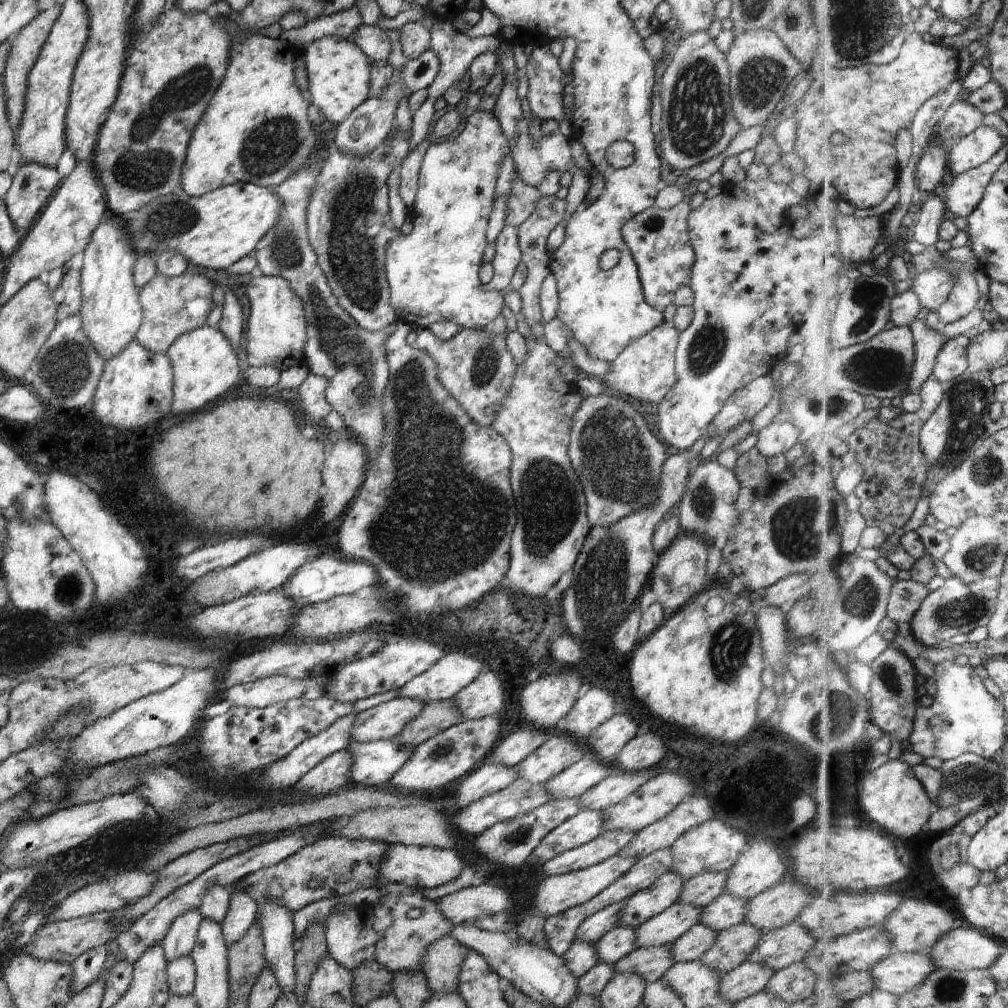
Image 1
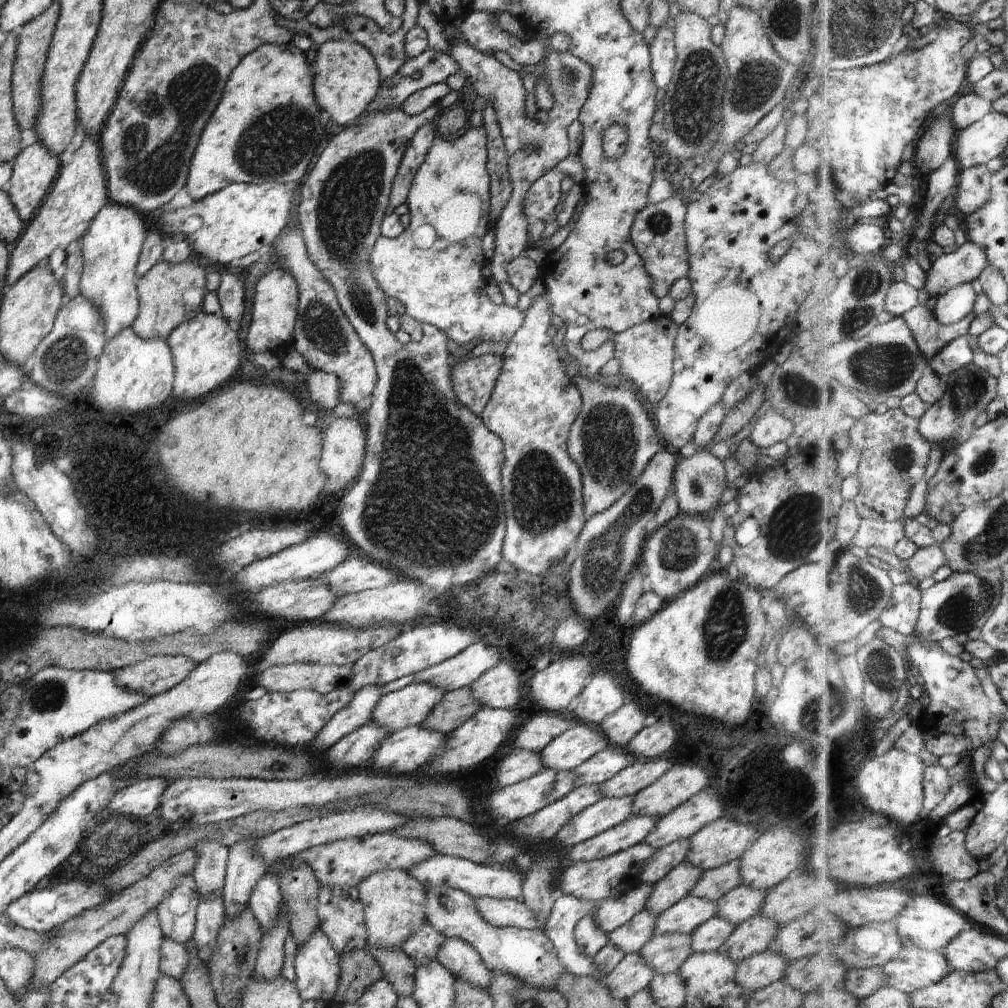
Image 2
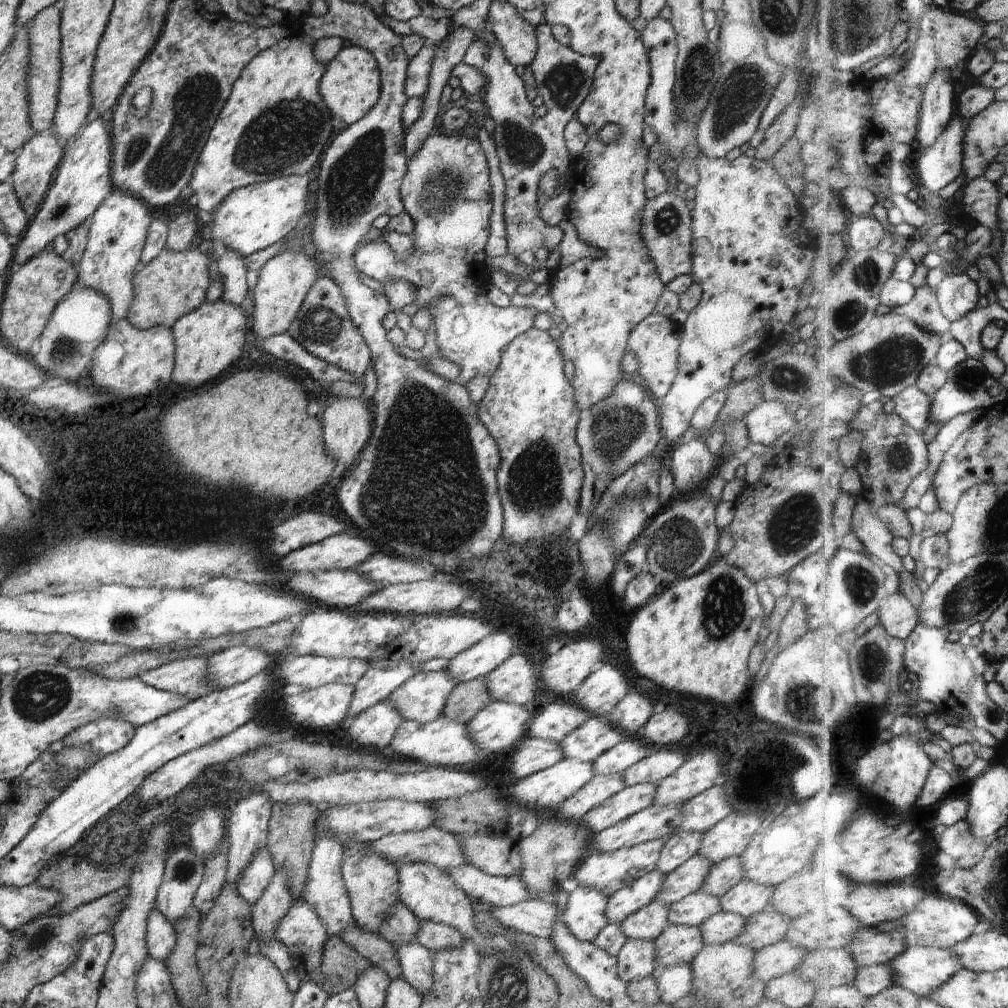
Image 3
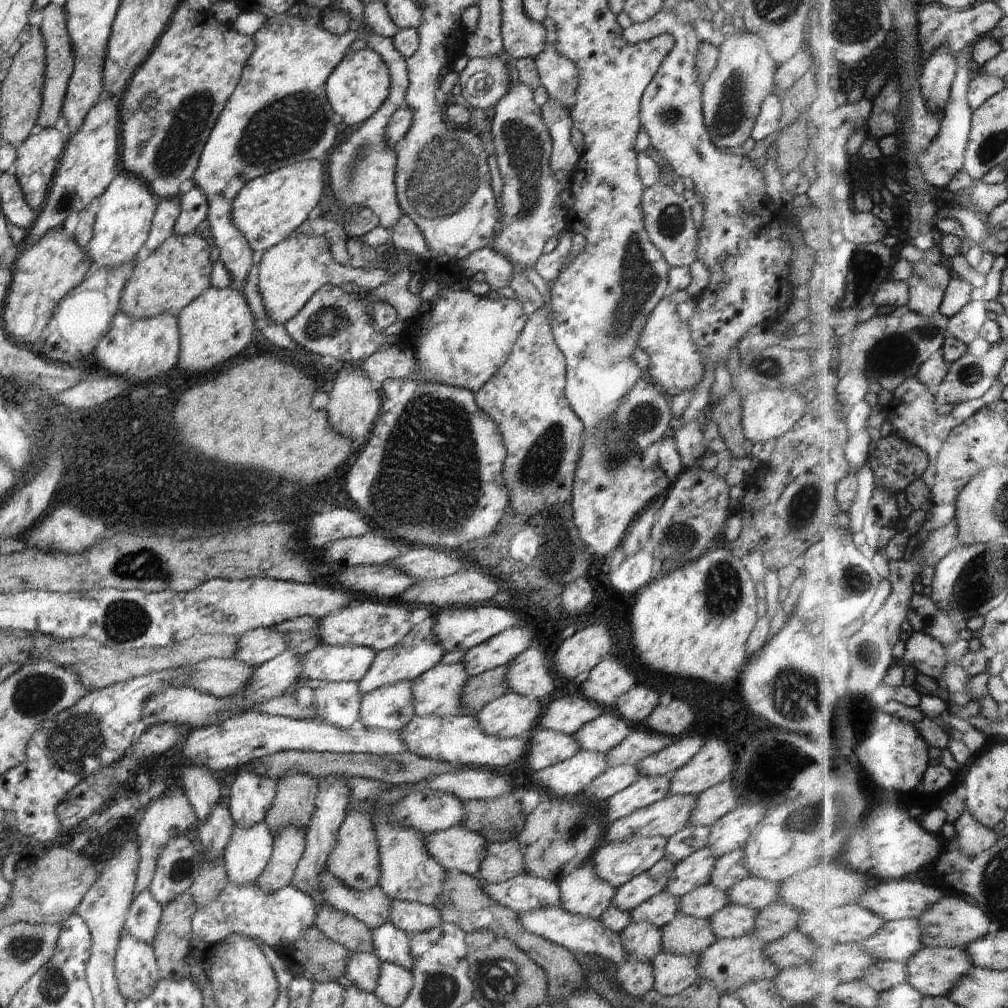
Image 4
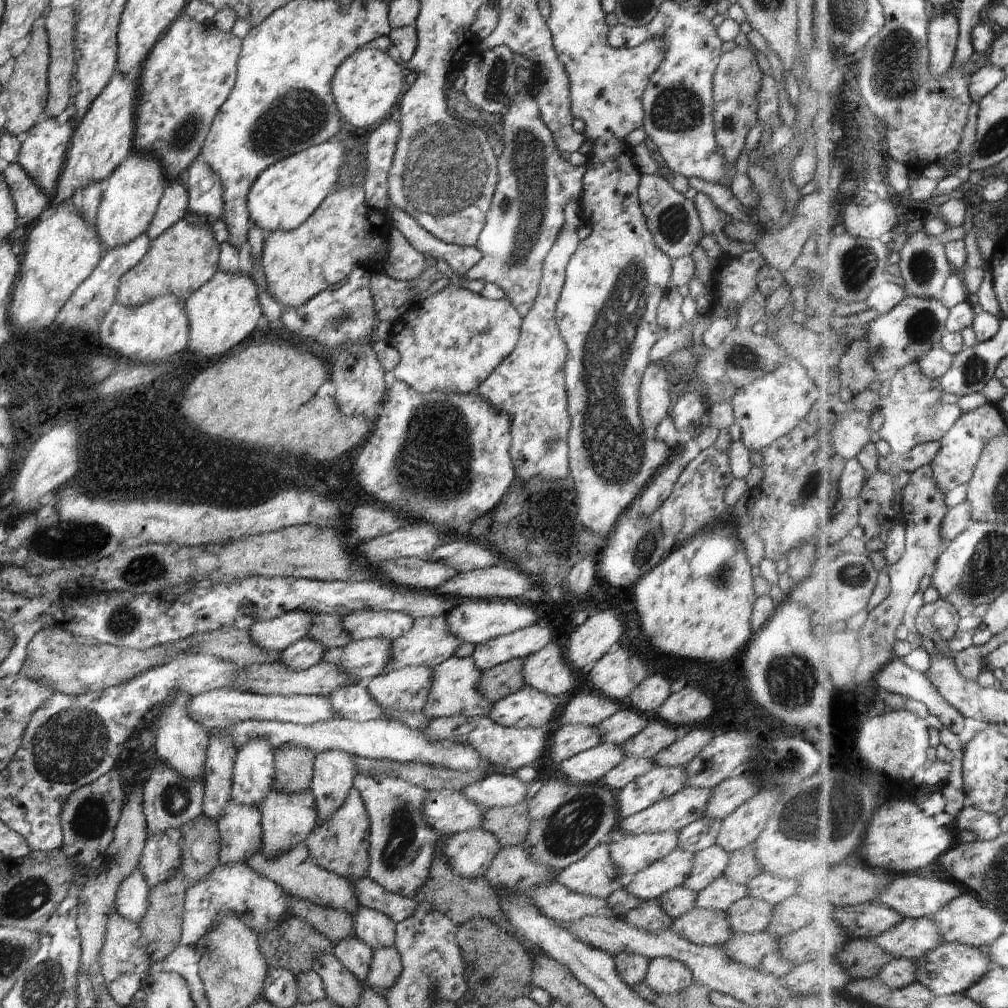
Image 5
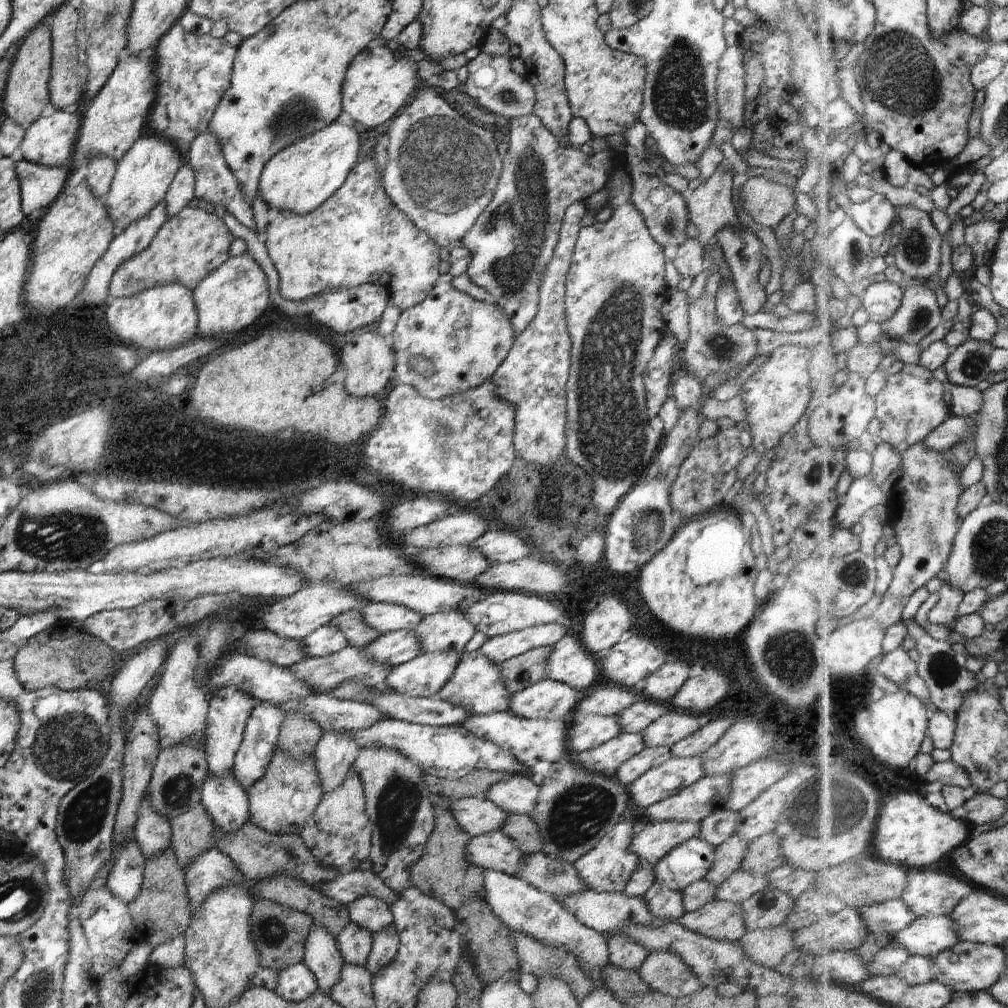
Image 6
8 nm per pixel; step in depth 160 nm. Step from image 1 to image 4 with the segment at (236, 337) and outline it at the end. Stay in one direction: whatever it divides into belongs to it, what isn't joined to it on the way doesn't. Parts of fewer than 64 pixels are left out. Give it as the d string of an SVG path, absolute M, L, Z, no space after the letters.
M301 1L294 3L286 12L266 19L264 26L252 37L255 40L255 51L244 65L240 82L207 138L193 176L195 184L208 199L207 219L220 254L219 259L230 273L232 284L240 292L251 271L253 251L231 219L235 196L247 182L263 174L297 162L322 158L322 154L326 154L336 142L337 118L328 102L325 84L330 73L346 55L348 46L357 40L357 32L350 28L343 35L333 35L322 27L323 18L325 13Z

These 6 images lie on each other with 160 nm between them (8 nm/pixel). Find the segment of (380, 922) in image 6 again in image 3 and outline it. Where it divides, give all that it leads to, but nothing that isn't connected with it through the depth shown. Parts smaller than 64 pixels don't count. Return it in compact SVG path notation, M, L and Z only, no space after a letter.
M412 941L405 945L394 945L402 976L421 994L433 987L433 960L431 952L420 943Z

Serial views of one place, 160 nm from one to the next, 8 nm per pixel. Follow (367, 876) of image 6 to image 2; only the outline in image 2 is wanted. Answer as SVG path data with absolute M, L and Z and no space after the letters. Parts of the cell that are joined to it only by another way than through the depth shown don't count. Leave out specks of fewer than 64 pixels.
M445 937L436 959L456 978L466 978L466 982L477 988L487 988L492 980L492 971L486 968L476 950L462 938Z

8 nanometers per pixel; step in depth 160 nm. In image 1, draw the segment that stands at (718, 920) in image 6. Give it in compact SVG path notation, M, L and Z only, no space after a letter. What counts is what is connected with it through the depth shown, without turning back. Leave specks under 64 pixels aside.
M671 946L634 949L612 965L616 974L634 973L651 983L660 980L661 976L674 964Z

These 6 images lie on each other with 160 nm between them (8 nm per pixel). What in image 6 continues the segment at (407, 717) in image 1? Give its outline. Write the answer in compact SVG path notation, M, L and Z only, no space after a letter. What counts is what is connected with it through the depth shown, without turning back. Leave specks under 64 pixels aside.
M464 650L452 676L435 696L453 705L460 705L469 715L489 715L492 712L506 711L512 695L503 683L500 665L488 660L479 650Z

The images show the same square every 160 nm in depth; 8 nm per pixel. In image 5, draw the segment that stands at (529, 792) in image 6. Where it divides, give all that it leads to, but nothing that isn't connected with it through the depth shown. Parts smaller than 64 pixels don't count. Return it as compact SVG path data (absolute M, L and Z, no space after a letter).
M486 774L483 779L465 786L461 793L483 809L507 807L526 801L529 784L512 775Z

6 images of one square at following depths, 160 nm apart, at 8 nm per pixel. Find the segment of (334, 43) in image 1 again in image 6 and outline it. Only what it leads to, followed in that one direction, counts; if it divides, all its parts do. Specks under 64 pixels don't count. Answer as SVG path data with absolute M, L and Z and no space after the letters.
M386 44L376 48L366 47L350 61L346 69L341 86L342 108L355 122L368 128L378 128L400 112L423 84L417 77L416 62L406 57L403 50L391 51Z

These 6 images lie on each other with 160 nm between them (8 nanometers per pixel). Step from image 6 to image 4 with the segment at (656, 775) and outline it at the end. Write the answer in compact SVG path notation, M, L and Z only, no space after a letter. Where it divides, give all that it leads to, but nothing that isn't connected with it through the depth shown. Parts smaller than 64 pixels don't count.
M642 777L634 784L616 793L606 800L605 817L608 822L614 822L619 818L628 816L635 810L646 808L652 803L668 796L669 778Z

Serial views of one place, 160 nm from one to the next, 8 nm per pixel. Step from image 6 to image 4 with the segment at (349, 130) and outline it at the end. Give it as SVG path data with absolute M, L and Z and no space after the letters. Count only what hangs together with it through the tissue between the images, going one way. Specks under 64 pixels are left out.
M316 159L297 162L247 182L231 206L231 219L246 237L252 251L265 251L277 245L310 216L322 196L324 166Z

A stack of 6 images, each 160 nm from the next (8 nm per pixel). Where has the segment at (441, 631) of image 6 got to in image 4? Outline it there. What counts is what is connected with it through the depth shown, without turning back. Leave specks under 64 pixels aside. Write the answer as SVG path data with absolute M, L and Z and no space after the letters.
M433 616L426 618L423 622L413 625L412 630L402 638L402 640L392 648L376 653L374 662L370 665L369 671L362 677L358 683L359 695L361 697L371 693L374 689L386 687L402 681L412 682L427 670L434 668L445 650L431 639L433 633Z

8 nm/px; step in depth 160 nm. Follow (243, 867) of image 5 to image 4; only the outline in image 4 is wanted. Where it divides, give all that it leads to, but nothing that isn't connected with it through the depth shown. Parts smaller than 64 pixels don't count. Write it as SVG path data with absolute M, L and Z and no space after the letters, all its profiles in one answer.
M228 883L215 901L206 904L202 909L197 906L191 922L191 940L202 939L203 942L214 945L227 936L244 935L258 938L279 950L296 942L308 929L315 926L316 913L315 904L310 896L294 888L292 884L273 893L267 893L254 883Z

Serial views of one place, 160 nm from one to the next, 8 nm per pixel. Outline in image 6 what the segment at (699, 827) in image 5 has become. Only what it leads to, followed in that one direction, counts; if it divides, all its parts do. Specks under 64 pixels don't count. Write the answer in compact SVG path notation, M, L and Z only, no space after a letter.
M730 809L717 810L700 823L696 838L717 847L734 835L738 817L739 812Z

